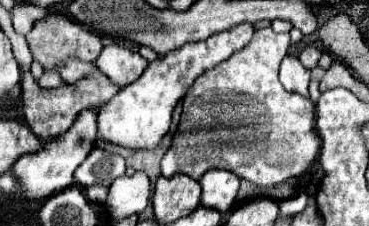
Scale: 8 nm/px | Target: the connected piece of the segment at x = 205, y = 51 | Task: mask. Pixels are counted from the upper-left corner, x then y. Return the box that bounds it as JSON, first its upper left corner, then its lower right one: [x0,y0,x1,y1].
[97,23,253,149]

